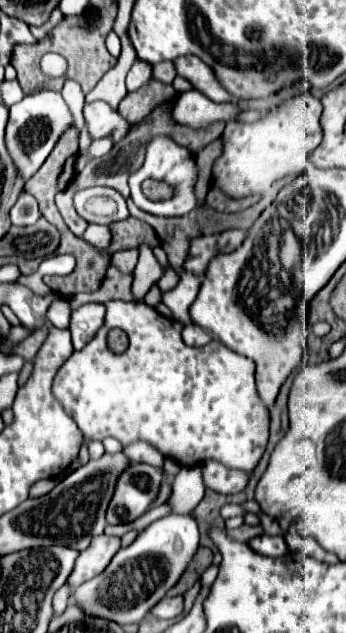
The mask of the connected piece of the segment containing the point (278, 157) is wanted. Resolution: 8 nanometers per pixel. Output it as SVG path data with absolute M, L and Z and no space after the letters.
M303 93L271 109L269 115L257 123L229 123L223 131L223 139L225 139L223 155L217 159L213 167L213 183L231 197L247 197L247 195L257 195L257 193L263 195L271 189L275 181L293 173L301 173L309 161L309 155L321 143L321 125L319 125L321 109L323 107L319 99L315 99L311 93Z

